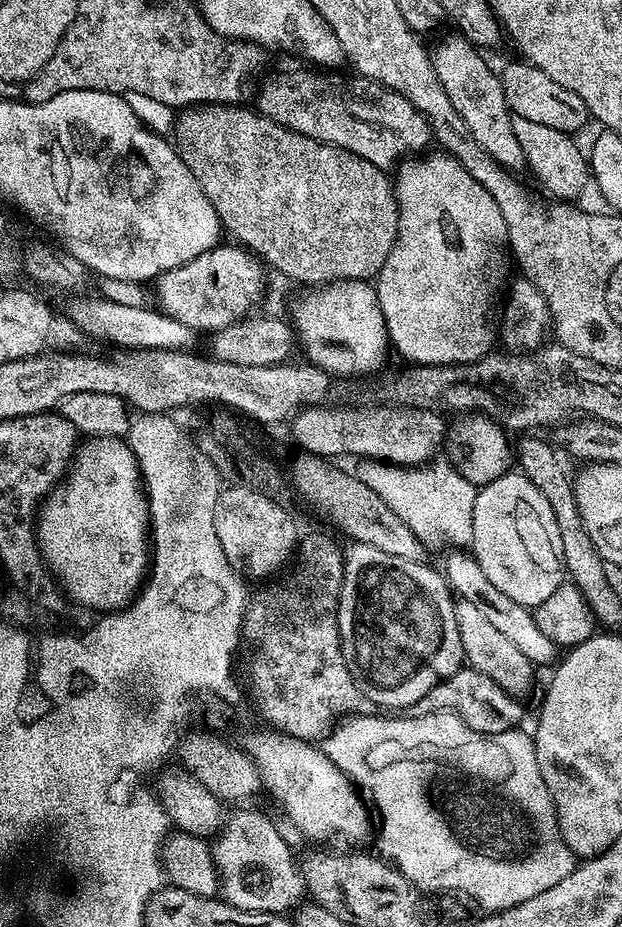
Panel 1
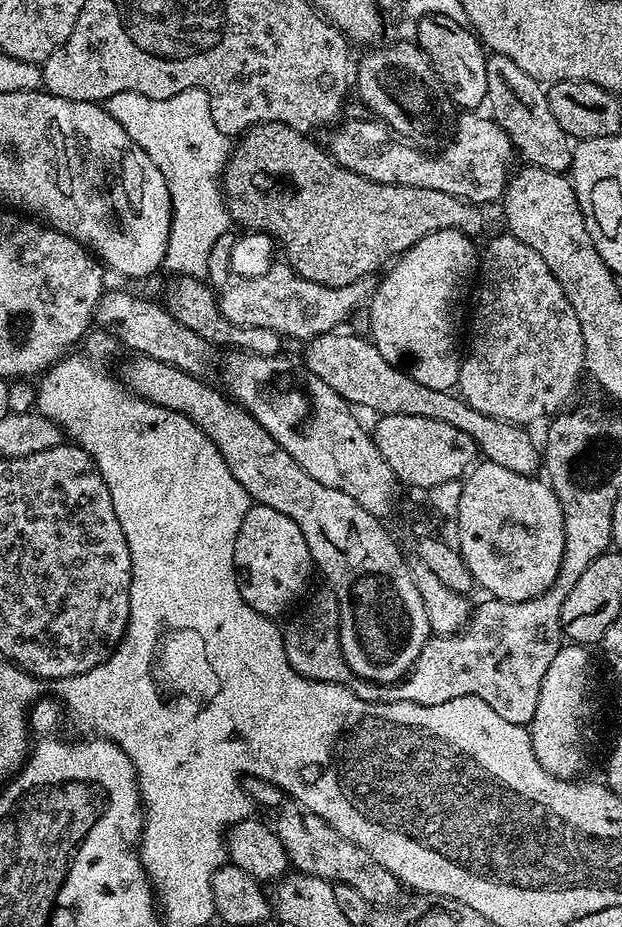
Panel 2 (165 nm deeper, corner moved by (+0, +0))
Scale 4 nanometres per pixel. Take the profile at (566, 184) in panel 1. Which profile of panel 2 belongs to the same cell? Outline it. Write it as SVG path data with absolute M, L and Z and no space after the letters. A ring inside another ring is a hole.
M492 54L488 56L486 62L486 86L488 87L486 104L487 107L492 107L491 119L495 120L498 126L502 126L502 130L506 130L513 149L519 155L521 152L528 159L525 161L533 168L567 173L572 166L573 145L570 143L570 137L562 130L562 126L558 126L554 114L550 114L550 102L545 85L541 84L539 80L530 78L530 74L526 74L526 70L522 70L517 64L510 62L510 58Z

